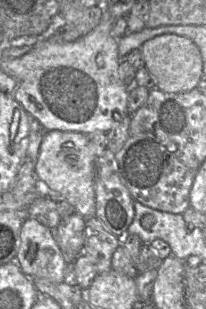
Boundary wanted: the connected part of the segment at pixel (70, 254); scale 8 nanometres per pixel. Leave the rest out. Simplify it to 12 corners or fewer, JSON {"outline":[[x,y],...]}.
{"outline":[[74,213],[51,229],[69,267],[83,252],[85,220]]}

